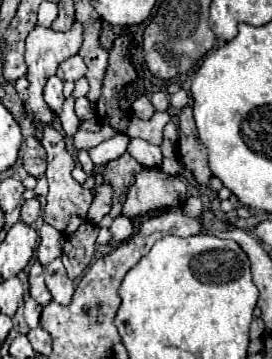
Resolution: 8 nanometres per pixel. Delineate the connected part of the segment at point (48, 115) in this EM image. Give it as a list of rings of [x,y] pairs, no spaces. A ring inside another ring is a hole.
[[[75,23],[67,33],[57,33],[57,31],[51,31],[47,27],[35,27],[29,33],[29,37],[27,37],[27,51],[25,51],[25,61],[27,61],[27,67],[29,67],[29,71],[27,71],[27,79],[29,79],[29,99],[25,101],[25,111],[33,119],[37,119],[41,123],[51,123],[53,121],[55,113],[43,101],[43,87],[45,87],[47,79],[51,75],[55,75],[55,71],[57,71],[57,67],[59,67],[61,61],[69,59],[71,55],[77,55],[81,43],[83,43],[83,29],[81,29],[79,23]]]

